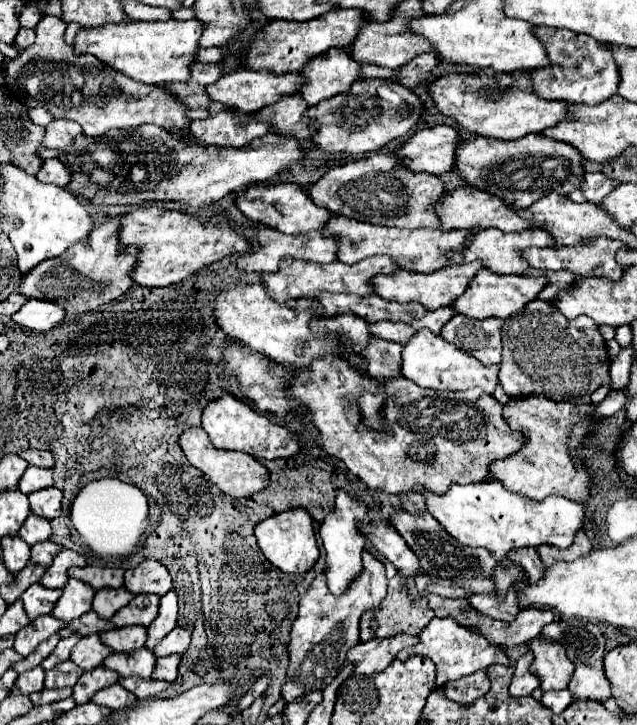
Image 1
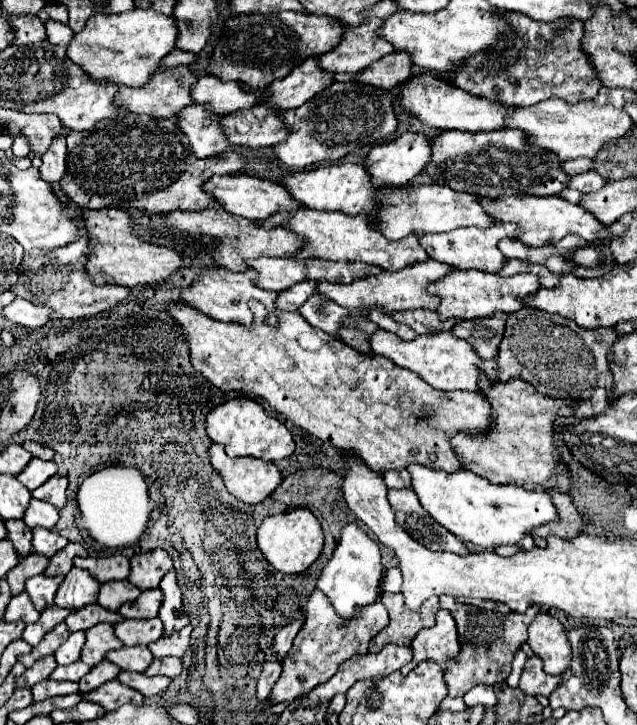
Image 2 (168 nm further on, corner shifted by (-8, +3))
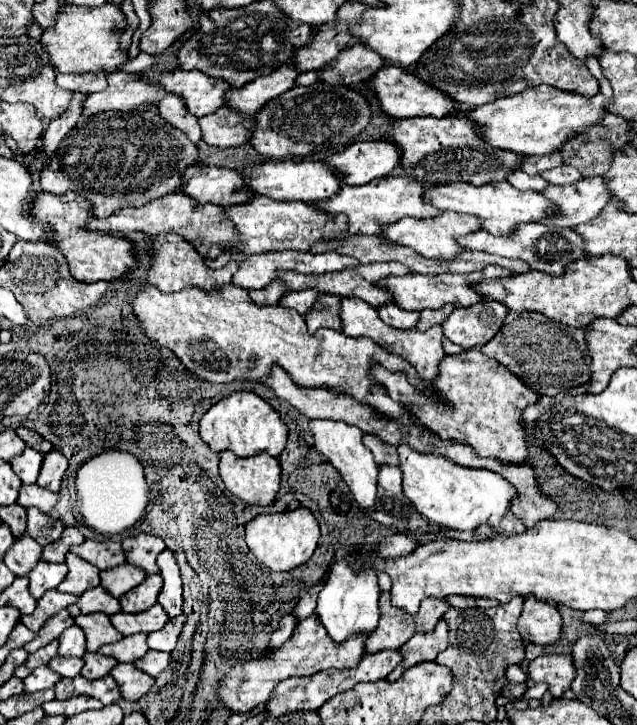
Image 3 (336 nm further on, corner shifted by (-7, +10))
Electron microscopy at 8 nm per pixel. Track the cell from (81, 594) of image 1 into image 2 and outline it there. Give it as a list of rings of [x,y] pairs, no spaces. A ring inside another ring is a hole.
[[[73,566],[55,594],[55,604],[61,608],[79,610],[87,604],[97,602],[97,596],[99,596],[99,582],[83,568]]]

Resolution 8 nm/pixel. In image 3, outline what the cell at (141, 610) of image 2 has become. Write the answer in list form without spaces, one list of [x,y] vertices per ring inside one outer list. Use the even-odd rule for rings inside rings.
[[[156,573],[152,577],[146,577],[136,589],[124,593],[120,597],[120,605],[124,613],[142,613],[156,605],[156,599],[162,589],[162,577]]]

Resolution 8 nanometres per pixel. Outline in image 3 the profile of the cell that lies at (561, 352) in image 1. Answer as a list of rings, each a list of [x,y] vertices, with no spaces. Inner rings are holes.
[[[508,311],[504,325],[494,339],[482,347],[482,353],[506,365],[526,385],[538,389],[540,395],[554,397],[560,391],[584,385],[588,377],[592,377],[586,329],[556,323],[534,311]]]

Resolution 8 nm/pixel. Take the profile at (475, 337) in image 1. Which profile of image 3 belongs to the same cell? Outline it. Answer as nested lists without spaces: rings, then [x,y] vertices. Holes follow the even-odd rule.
[[[484,299],[472,307],[458,307],[444,321],[444,335],[464,349],[484,345],[498,333],[506,311],[506,305],[492,299]]]

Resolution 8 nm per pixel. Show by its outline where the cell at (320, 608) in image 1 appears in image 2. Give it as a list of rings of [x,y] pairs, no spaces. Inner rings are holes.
[[[315,590],[309,598],[305,606],[305,618],[305,626],[299,630],[291,650],[283,658],[283,672],[267,698],[269,704],[293,702],[297,696],[303,696],[317,684],[329,680],[345,660],[355,654],[365,654],[369,650],[369,640],[373,640],[373,636],[377,636],[377,632],[381,632],[381,628],[389,624],[389,616],[381,600],[367,608],[361,608],[353,620],[341,620],[319,590]]]

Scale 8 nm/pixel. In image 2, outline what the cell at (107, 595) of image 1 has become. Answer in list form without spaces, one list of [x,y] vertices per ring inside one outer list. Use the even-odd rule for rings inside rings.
[[[115,580],[115,582],[105,582],[101,584],[101,594],[99,594],[99,604],[107,610],[117,612],[121,604],[135,600],[141,594],[137,586],[133,586],[129,580]]]

